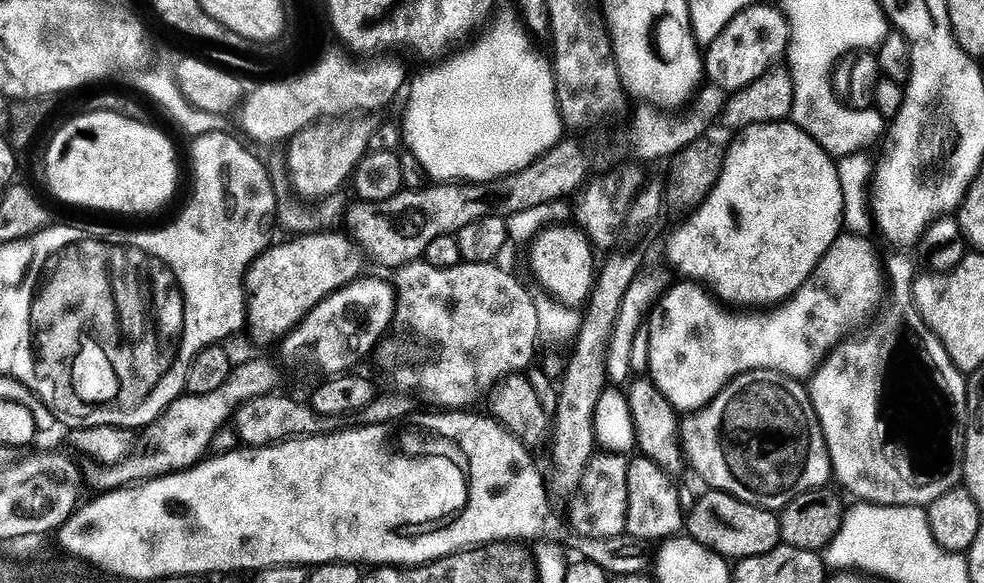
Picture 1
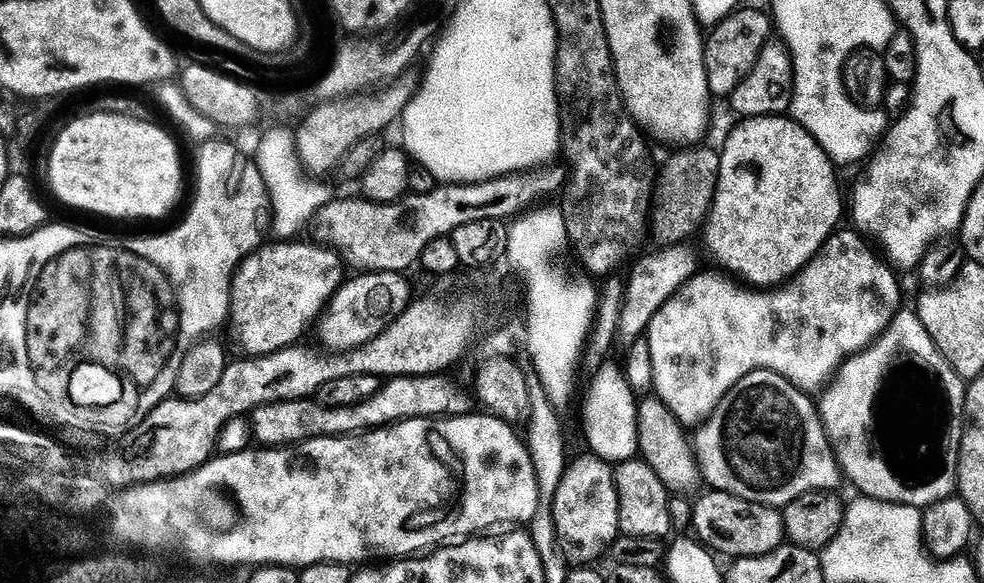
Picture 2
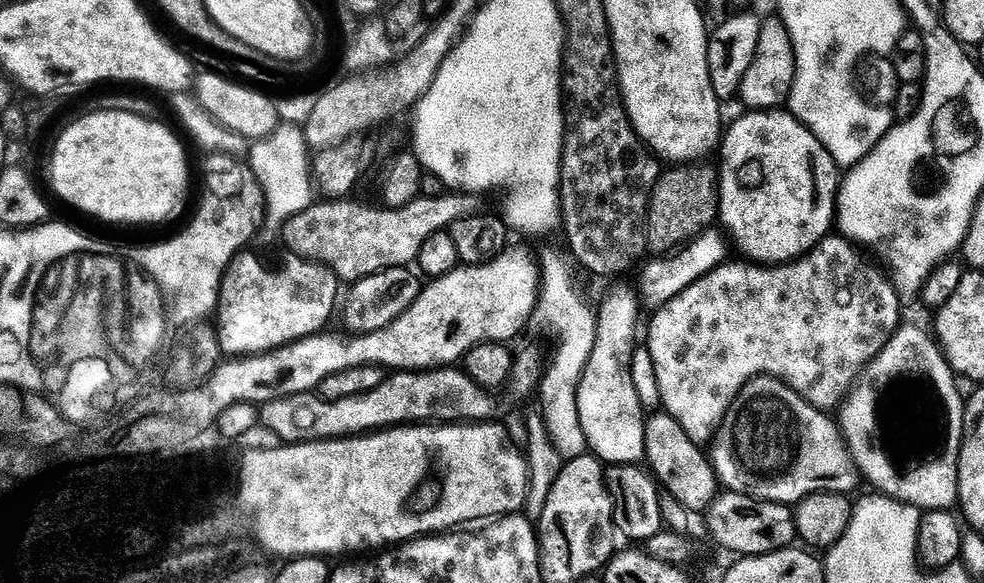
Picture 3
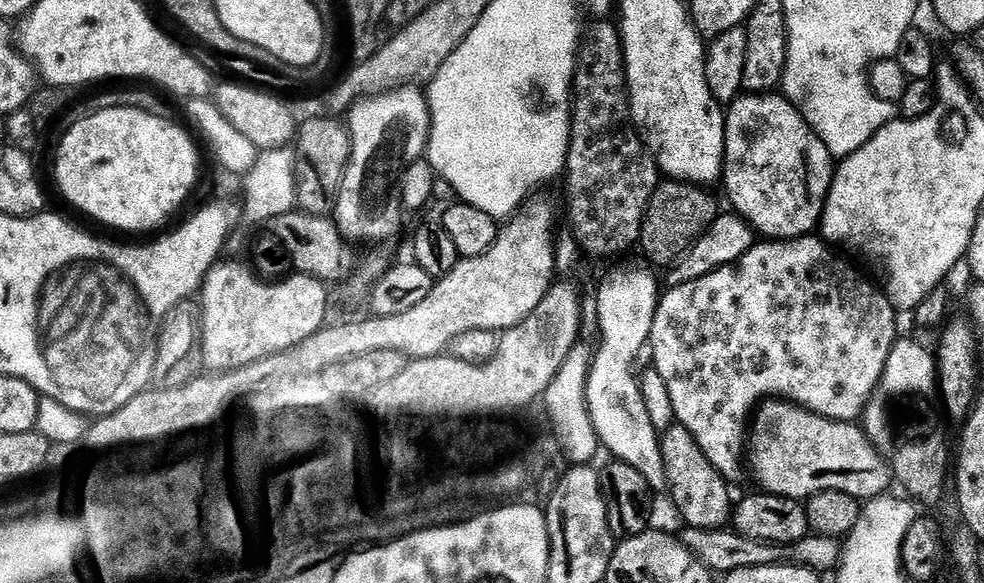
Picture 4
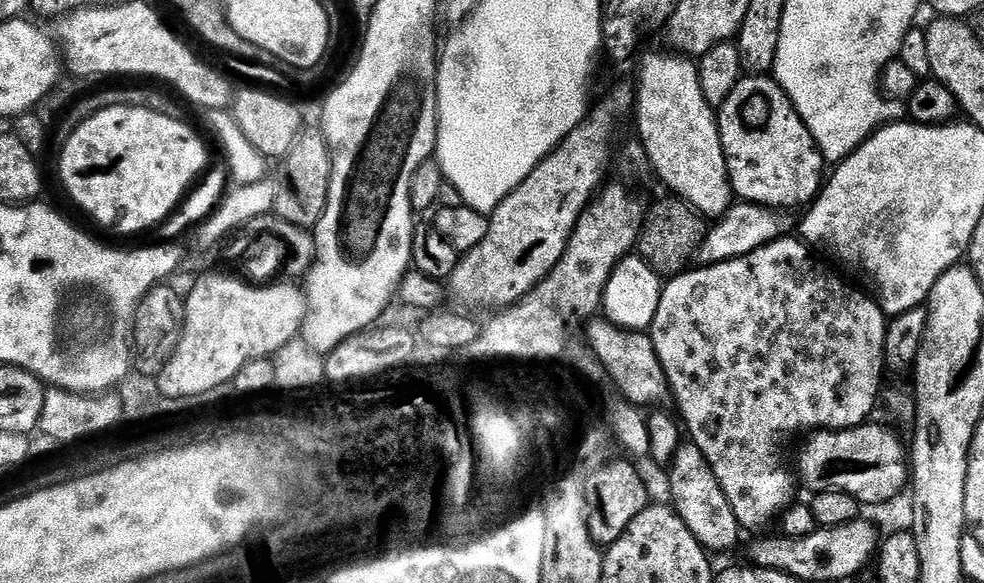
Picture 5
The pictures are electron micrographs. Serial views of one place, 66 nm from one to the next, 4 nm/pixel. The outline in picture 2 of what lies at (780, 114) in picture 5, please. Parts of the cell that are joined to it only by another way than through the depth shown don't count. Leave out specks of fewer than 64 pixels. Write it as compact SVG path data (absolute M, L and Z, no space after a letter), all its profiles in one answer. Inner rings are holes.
M787 115L782 116L754 116L739 121L740 125L733 130L720 152L720 181L716 187L716 200L712 204L712 215L707 225L706 233L720 259L721 269L729 273L745 276L742 277L754 286L778 286L790 277L800 272L807 264L820 254L820 248L837 231L836 223L840 220L840 184L836 181L837 165L822 150L822 146L812 135Z

